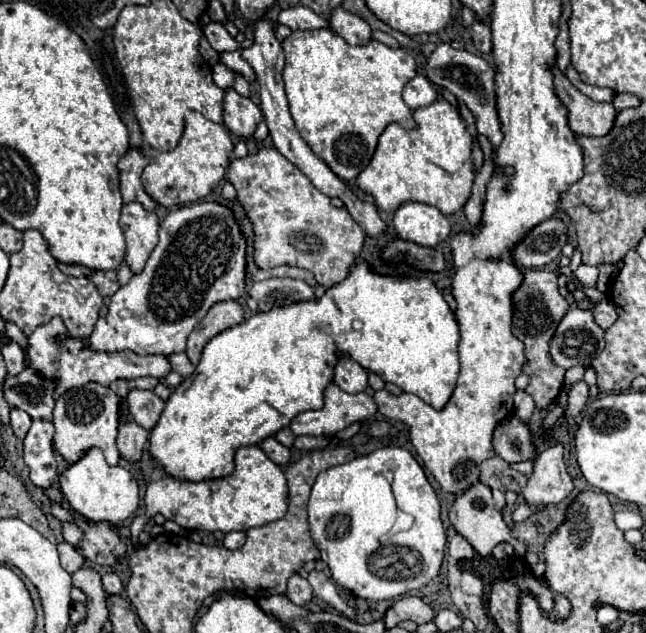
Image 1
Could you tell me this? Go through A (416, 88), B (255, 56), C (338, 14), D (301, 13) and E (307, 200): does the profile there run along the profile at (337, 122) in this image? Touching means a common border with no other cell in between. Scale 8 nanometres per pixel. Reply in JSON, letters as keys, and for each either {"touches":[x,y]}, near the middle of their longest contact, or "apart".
{"A":{"touches":[403,89]},"B":{"touches":[297,128]},"C":{"touches":[345,40]},"D":{"touches":[309,29]},"E":"apart"}

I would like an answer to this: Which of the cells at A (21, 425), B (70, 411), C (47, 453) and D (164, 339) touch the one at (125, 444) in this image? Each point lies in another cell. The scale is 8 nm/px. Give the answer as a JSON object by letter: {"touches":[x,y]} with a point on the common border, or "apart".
{"A":"apart","B":{"touches":[117,435]},"C":"apart","D":"apart"}

